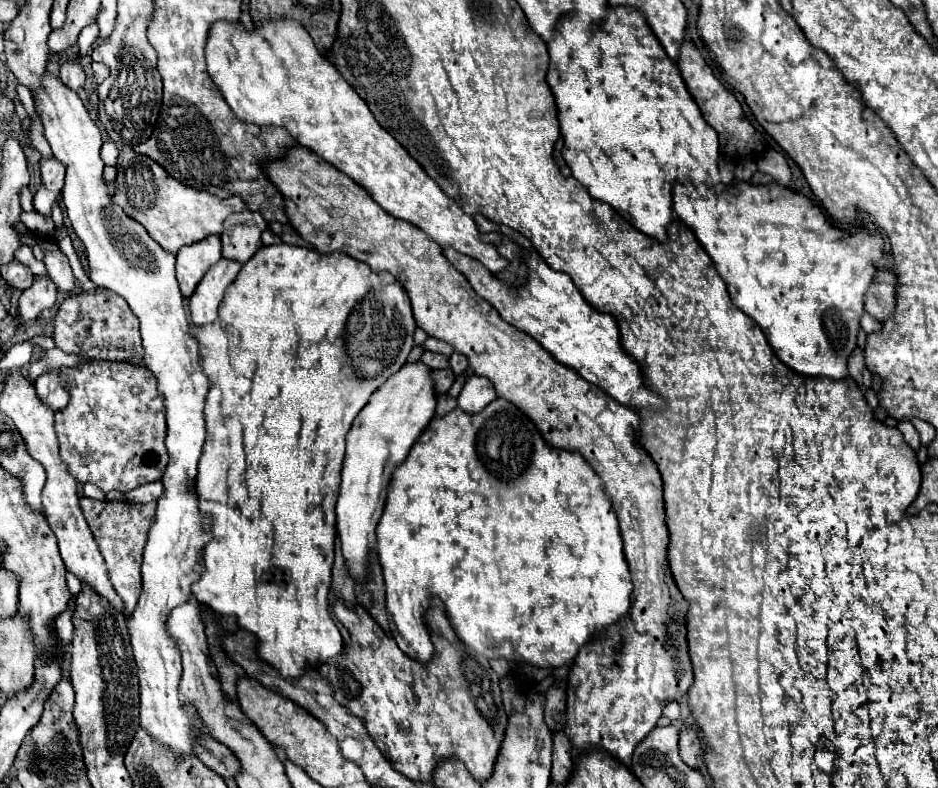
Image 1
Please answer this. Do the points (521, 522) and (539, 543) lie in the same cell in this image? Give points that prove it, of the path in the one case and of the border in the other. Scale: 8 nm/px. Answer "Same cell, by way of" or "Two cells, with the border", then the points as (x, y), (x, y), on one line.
Same cell, by way of (531, 530)

